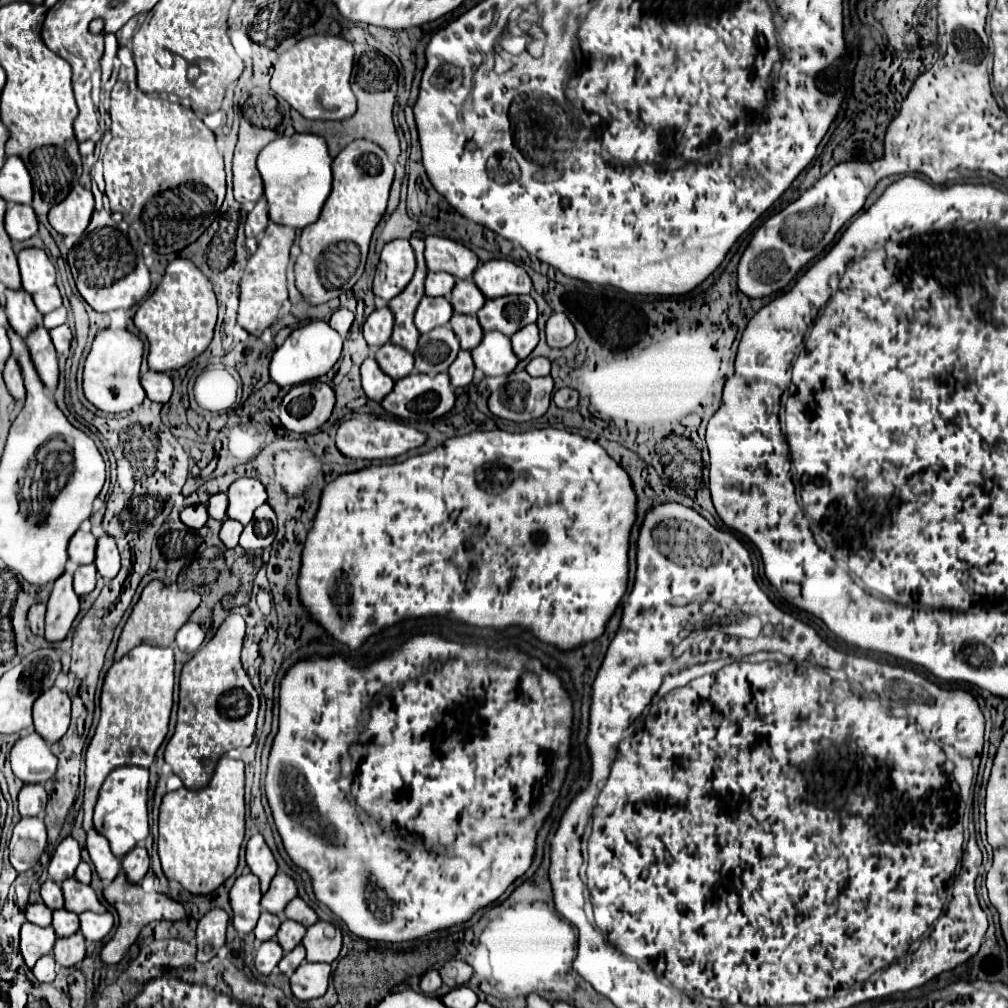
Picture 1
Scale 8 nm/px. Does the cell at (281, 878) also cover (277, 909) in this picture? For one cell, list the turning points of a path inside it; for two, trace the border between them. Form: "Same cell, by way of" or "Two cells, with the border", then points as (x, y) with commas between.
Same cell, by way of (280, 894)

